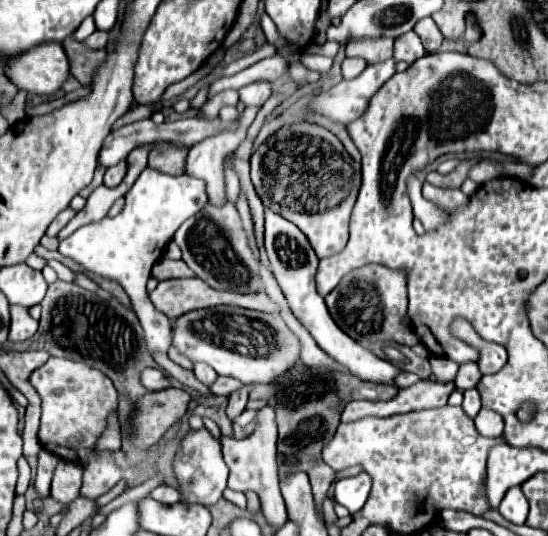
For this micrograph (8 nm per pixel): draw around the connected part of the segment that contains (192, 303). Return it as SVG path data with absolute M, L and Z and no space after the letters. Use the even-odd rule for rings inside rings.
M179 278L179 280L163 280L159 282L159 286L149 294L153 306L163 312L167 318L175 320L181 314L189 312L189 310L197 310L197 308L211 308L211 306L219 306L219 304L229 304L229 306L241 306L241 308L251 308L251 310L259 310L259 312L275 312L275 304L271 302L271 298L265 292L251 292L251 294L235 294L229 290L215 290L211 286L207 286L207 282L199 280L199 278Z

